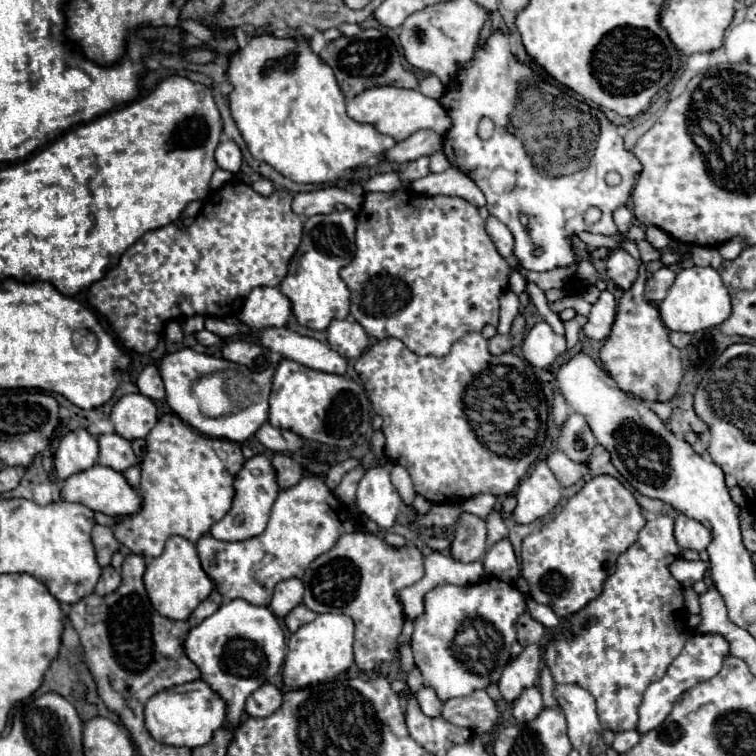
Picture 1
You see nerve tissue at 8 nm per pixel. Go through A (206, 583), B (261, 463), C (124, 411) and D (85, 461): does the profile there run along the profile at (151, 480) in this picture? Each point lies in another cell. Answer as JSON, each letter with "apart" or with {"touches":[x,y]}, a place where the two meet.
{"A":{"touches":[166,541]},"B":{"touches":[232,499]},"C":{"touches":[152,428]},"D":"apart"}

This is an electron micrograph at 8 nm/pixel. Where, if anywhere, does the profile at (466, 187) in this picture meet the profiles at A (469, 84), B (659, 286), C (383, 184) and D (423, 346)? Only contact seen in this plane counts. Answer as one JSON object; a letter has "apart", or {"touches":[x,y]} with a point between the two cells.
{"A":{"touches":[472,180]},"B":"apart","C":"apart","D":{"touches":[466,200]}}

